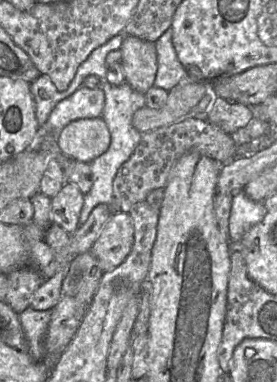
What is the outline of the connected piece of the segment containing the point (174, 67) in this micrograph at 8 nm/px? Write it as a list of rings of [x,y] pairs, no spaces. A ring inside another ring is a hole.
[[[169,27],[155,42],[158,69],[154,86],[167,91],[186,79],[186,70],[178,59],[172,36],[173,30]]]

